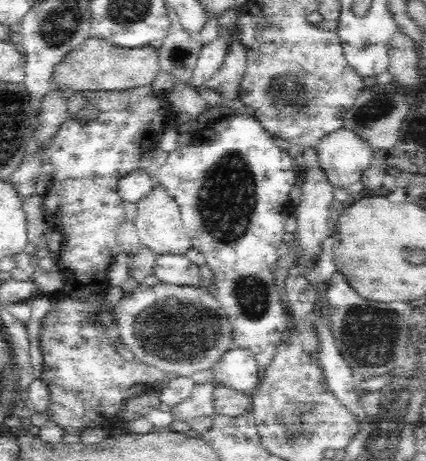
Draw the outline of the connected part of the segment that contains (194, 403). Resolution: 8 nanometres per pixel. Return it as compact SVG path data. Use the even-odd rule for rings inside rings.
M214 382L205 384L196 383L192 388L191 394L171 409L173 419L189 423L192 419L198 419L198 417L213 416L215 414L213 402L215 387L216 384Z

